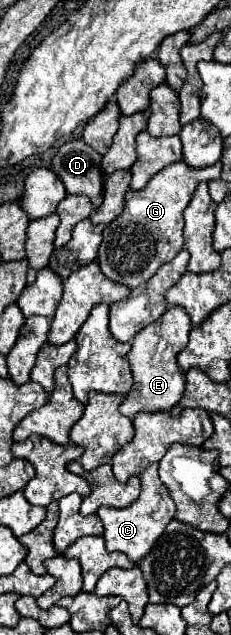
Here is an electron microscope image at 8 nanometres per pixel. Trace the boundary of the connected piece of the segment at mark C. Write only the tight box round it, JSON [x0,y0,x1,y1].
[98,465,176,563]

